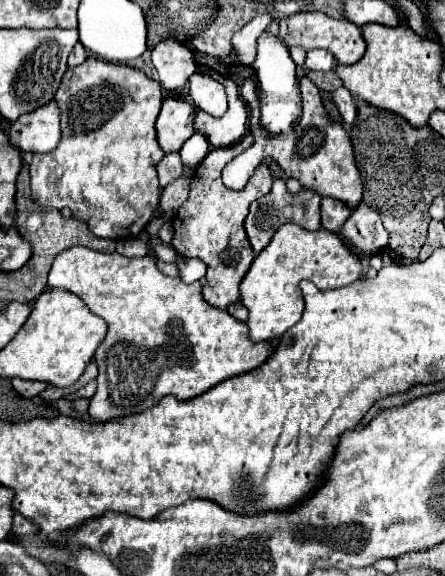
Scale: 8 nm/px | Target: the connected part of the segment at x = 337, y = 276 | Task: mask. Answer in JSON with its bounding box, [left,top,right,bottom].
[241,222,361,342]

